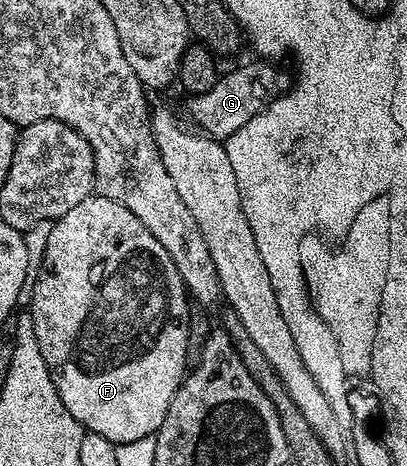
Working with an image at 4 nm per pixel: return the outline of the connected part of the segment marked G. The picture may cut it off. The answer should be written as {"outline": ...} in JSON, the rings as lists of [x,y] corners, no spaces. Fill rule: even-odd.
{"outline":[[[253,58],[250,64],[241,64],[234,72],[218,75],[217,81],[207,93],[190,95],[185,101],[189,111],[188,119],[204,135],[213,140],[226,141],[239,126],[247,126],[255,114],[259,114],[271,102],[279,99],[291,87],[291,76],[280,68],[280,63],[265,58]],[[269,63],[269,64],[268,64]],[[193,120],[194,121],[193,121]],[[197,124],[198,125],[197,125]]]}

